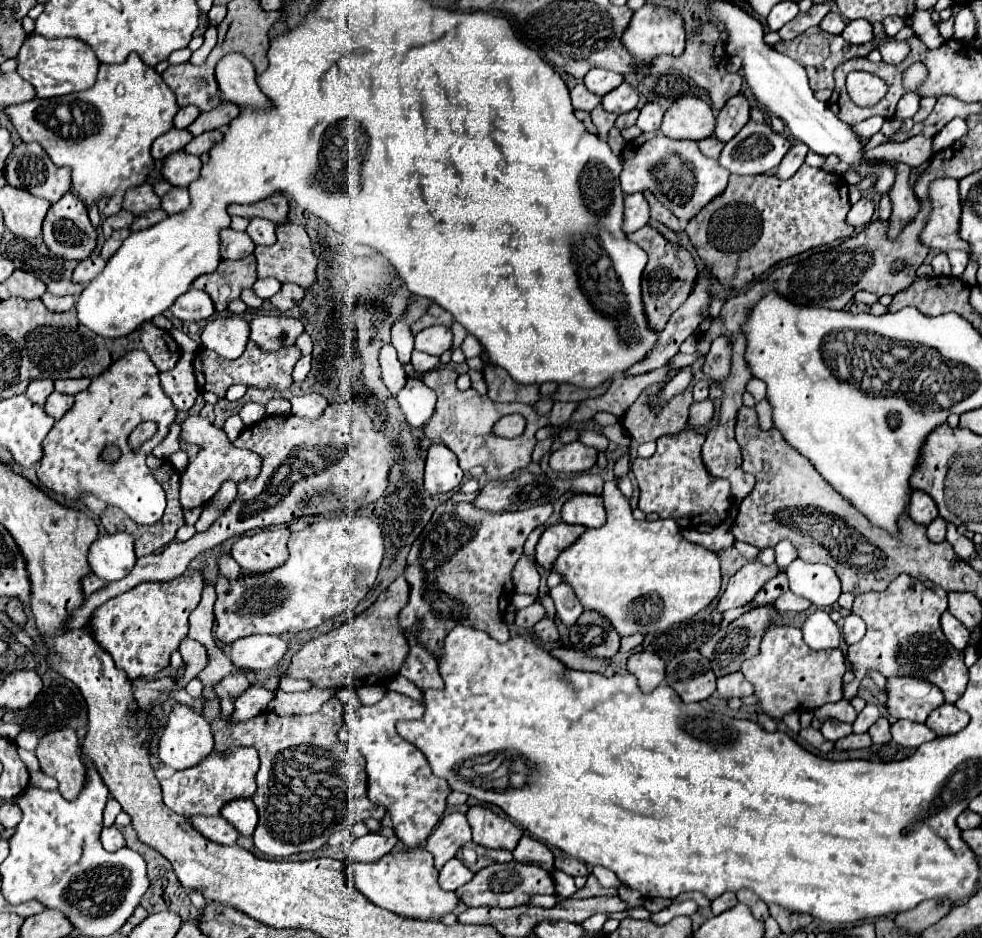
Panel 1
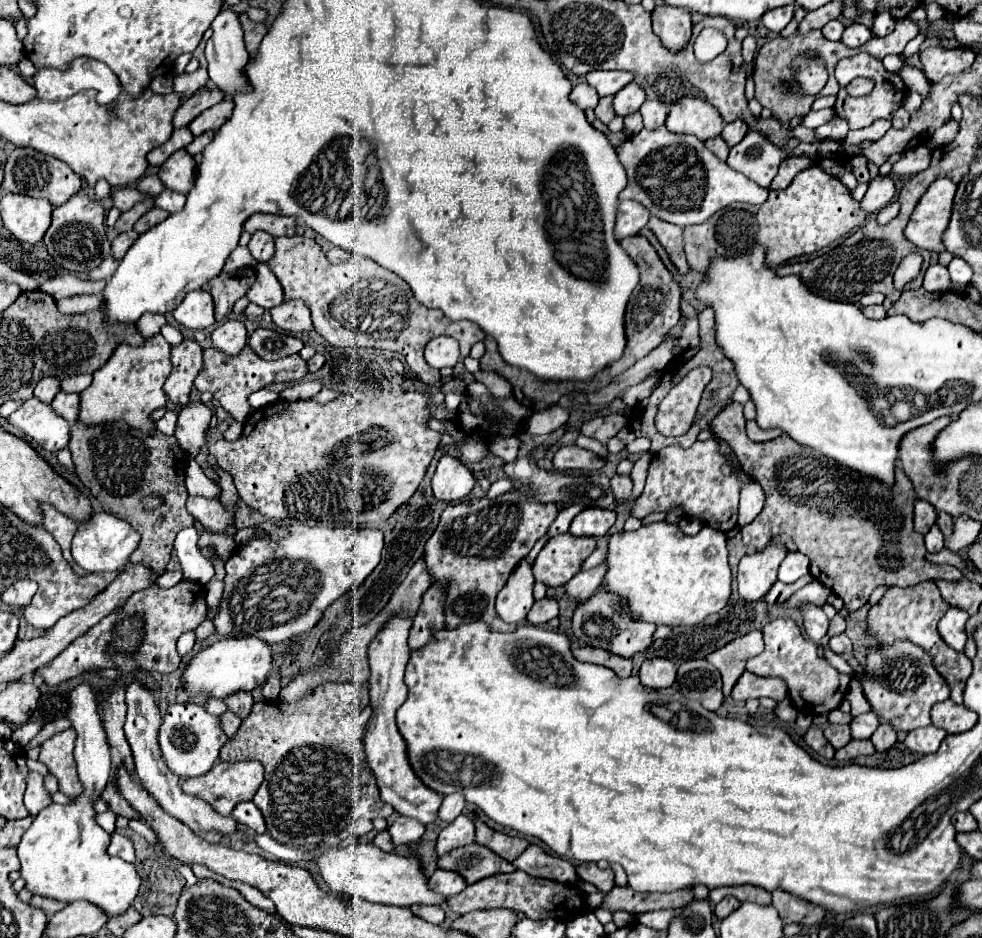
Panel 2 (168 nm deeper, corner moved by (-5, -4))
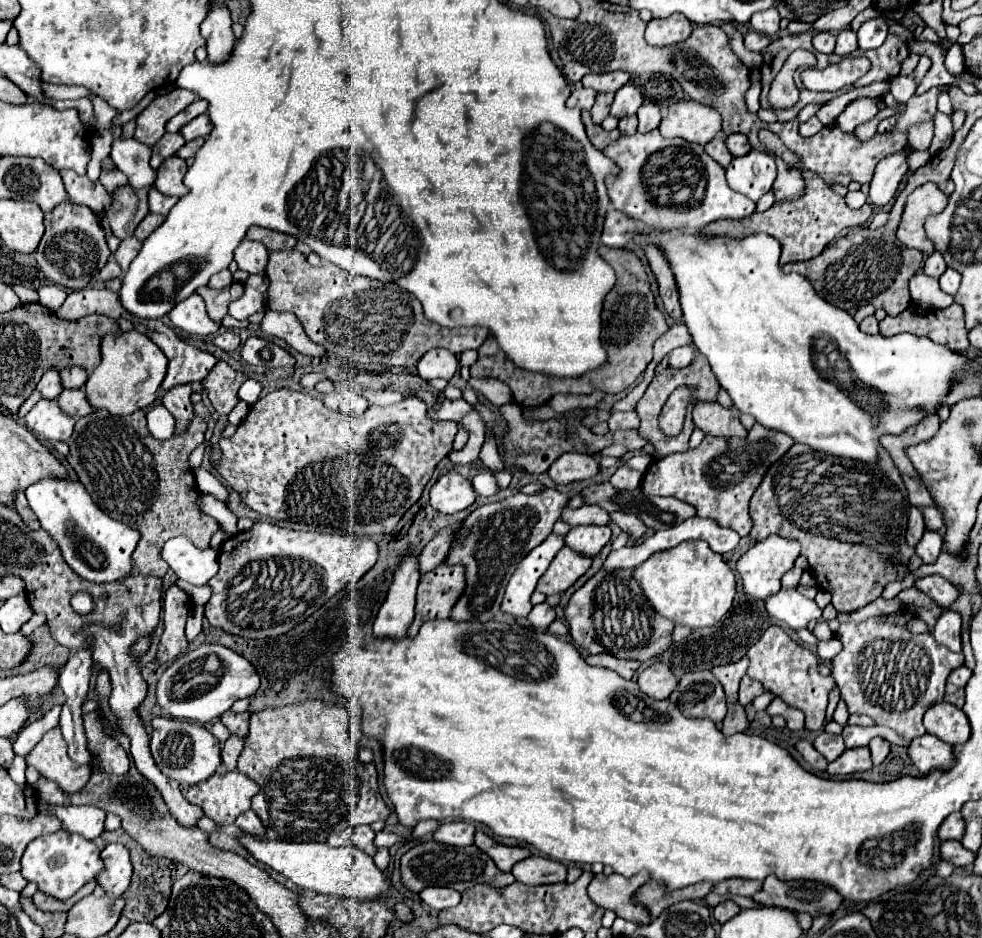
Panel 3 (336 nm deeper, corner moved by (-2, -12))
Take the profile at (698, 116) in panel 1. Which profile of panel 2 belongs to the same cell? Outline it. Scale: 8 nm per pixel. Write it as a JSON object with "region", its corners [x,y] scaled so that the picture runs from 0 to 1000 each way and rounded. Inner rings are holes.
{"region":[[[695,104],[684,113],[678,126],[678,136],[682,141],[707,143],[717,151],[735,141],[737,128],[723,109],[713,104]]]}

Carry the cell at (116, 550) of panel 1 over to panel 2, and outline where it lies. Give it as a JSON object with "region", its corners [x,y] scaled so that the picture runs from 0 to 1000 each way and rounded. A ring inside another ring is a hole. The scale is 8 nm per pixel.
{"region":[[[108,546],[96,548],[94,554],[90,554],[90,559],[79,561],[79,567],[73,576],[73,593],[90,610],[122,610],[126,601],[130,601],[132,592],[140,584],[143,574],[129,555],[116,552]]]}

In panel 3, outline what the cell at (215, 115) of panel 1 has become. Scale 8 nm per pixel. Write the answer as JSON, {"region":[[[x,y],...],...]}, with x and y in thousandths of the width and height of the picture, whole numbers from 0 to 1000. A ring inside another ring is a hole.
{"region":[[[205,122],[205,124],[197,126],[192,132],[188,132],[182,141],[184,141],[184,145],[192,151],[192,149],[197,149],[197,147],[201,147],[201,145],[207,145],[207,147],[213,145],[215,136],[217,136],[217,132],[215,132],[213,124],[211,124],[211,122]]]}

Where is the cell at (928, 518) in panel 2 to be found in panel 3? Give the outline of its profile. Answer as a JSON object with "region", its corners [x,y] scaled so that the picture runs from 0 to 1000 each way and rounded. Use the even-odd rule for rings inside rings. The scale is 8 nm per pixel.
{"region":[[[928,542],[928,548],[926,548],[926,561],[924,561],[924,580],[926,582],[932,582],[938,571],[942,567],[942,559],[940,559],[940,548],[936,542]]]}

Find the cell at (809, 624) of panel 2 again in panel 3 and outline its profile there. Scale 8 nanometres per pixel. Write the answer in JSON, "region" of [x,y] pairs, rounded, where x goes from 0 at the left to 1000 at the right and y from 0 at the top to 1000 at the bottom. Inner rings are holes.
{"region":[[[795,627],[791,633],[779,640],[779,648],[785,659],[799,663],[803,670],[822,670],[826,661],[836,659],[836,648],[830,640],[818,635],[812,627]]]}

